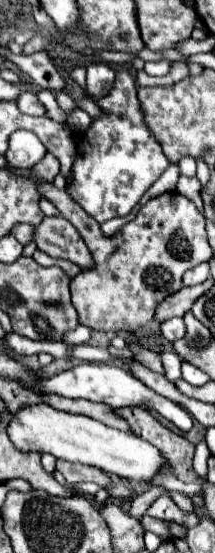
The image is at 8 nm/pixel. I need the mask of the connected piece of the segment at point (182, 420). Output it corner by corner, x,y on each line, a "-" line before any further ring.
81,363
81,365
77,365
77,367
69,369
69,371
63,371
63,373
55,375
55,377
41,379
41,381
37,381
37,385
33,385
29,389
41,389
43,393
55,393
55,395
61,395
61,397
71,397
71,399
81,397
81,399
89,399
89,401
95,401
95,403
105,403
105,405
115,407
115,409
117,407
143,407
145,405
149,411
155,411
161,417
165,417
167,421
171,421
183,433
191,431
191,415
181,405
177,405
171,399
155,393
145,383
135,379
129,371
125,371
121,367
115,367
115,365
107,365
107,363

